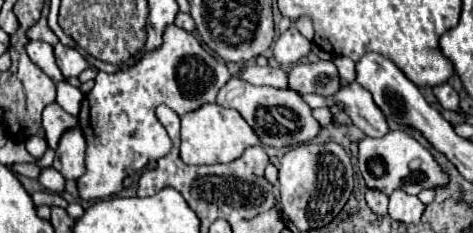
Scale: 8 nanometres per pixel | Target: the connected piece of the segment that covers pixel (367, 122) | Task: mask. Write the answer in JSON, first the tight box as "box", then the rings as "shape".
{"box":[301,83,389,137],"shape":[[[347,83],[341,87],[335,95],[323,97],[323,95],[301,95],[303,101],[315,109],[315,107],[329,107],[339,105],[367,137],[383,137],[389,127],[383,111],[375,105],[369,91],[365,91],[359,83]]]}

